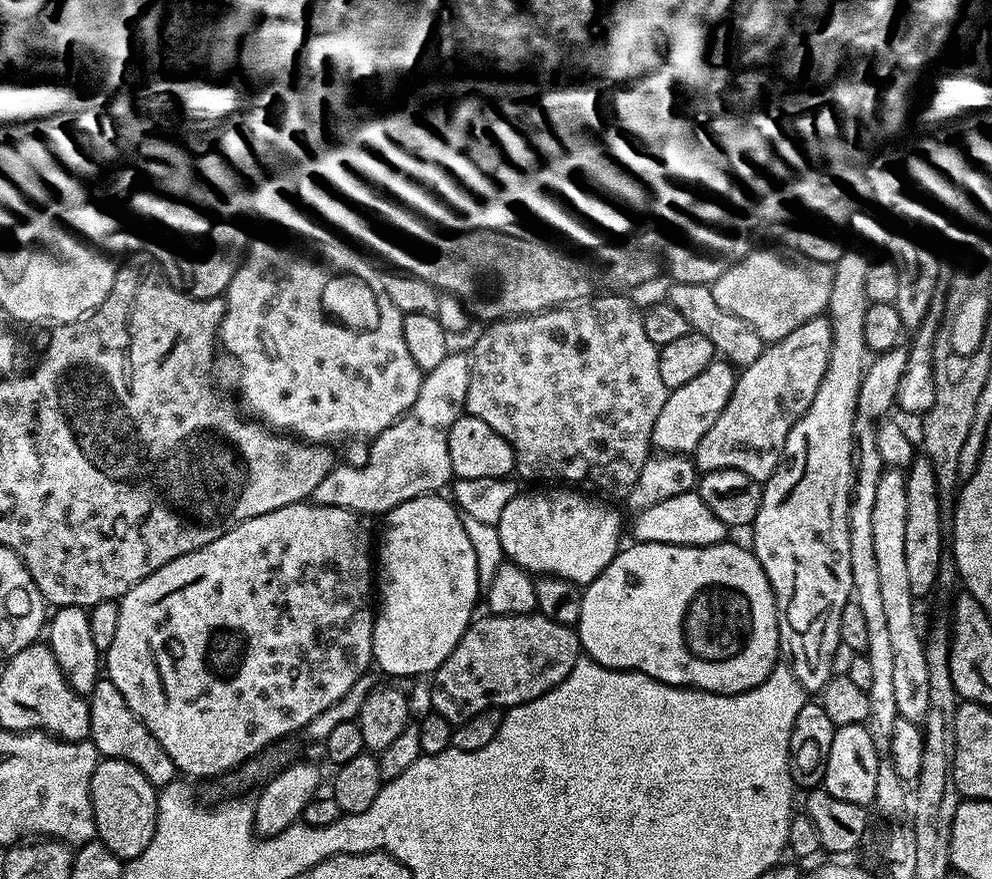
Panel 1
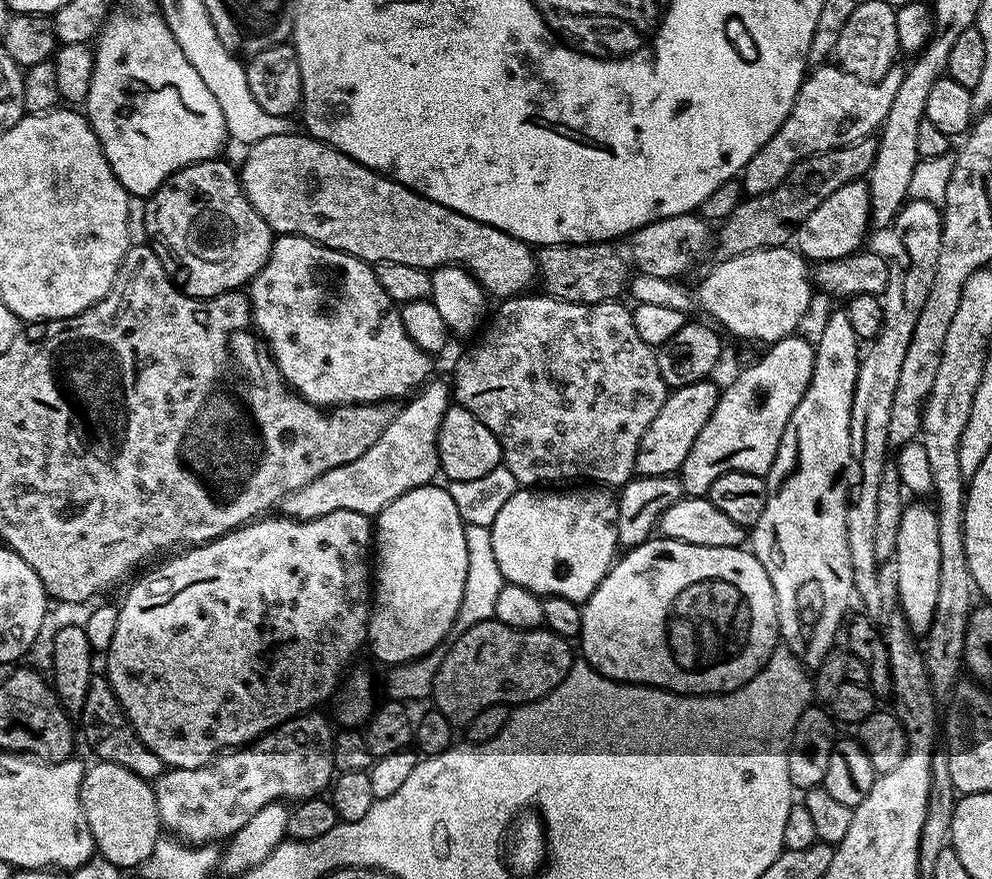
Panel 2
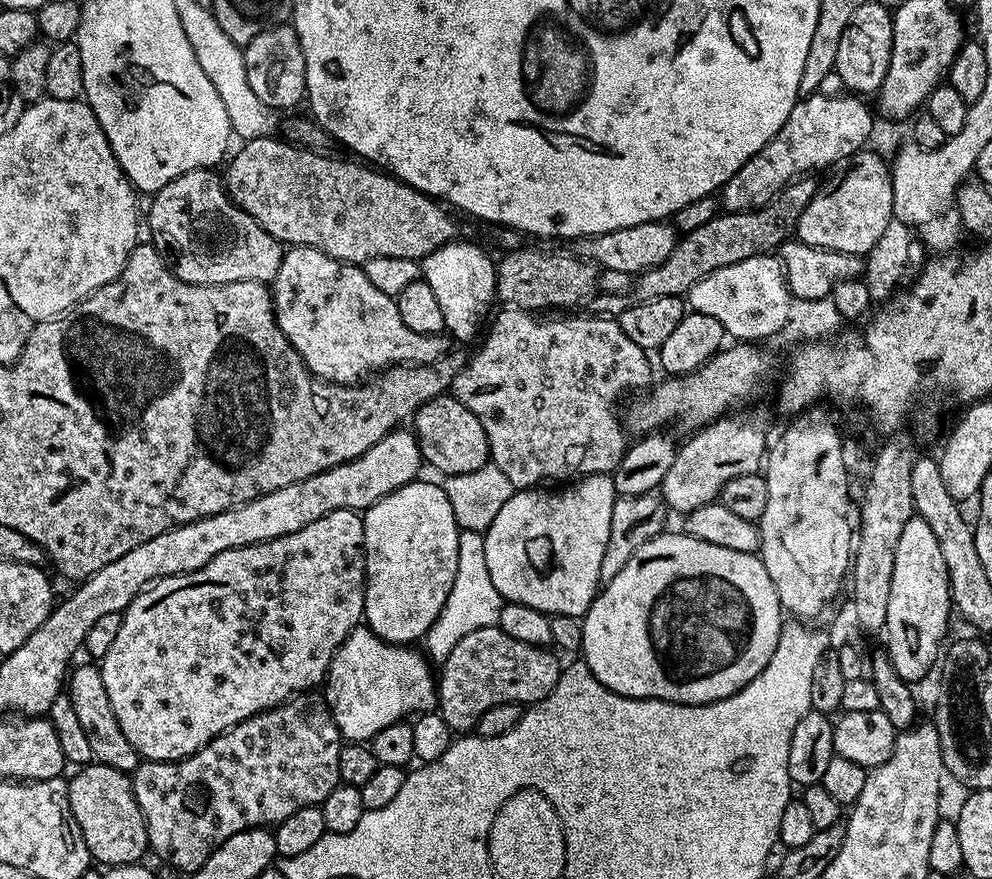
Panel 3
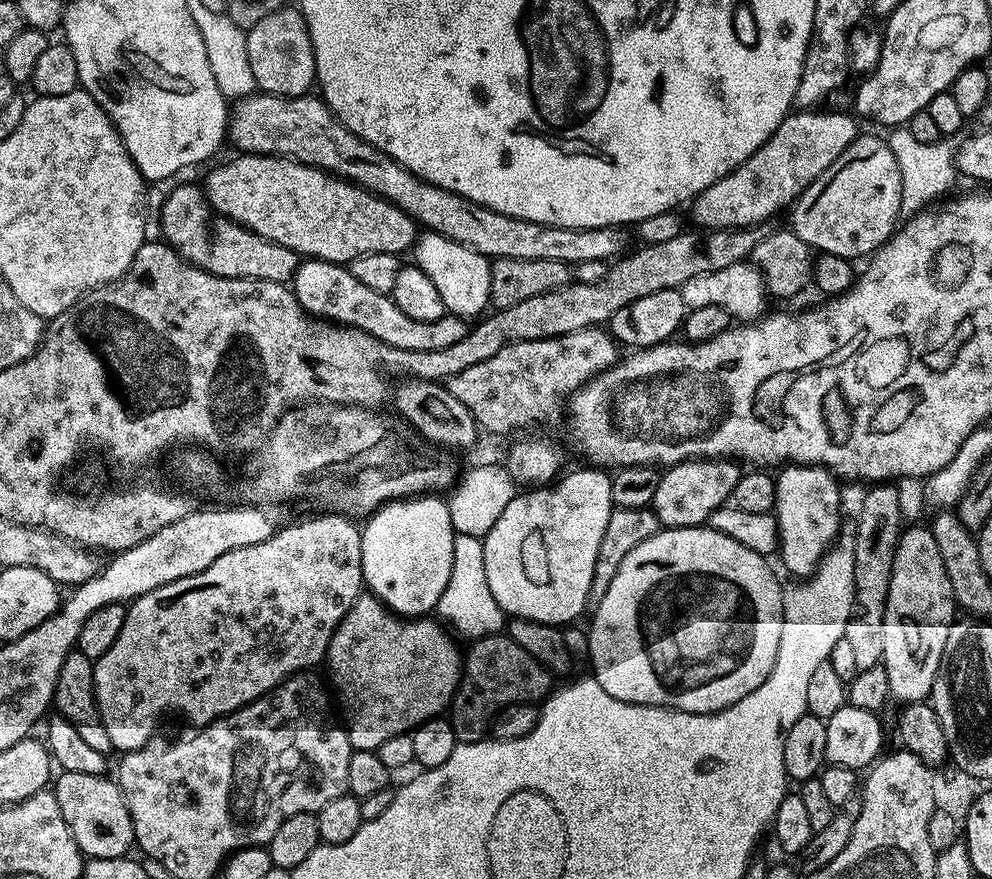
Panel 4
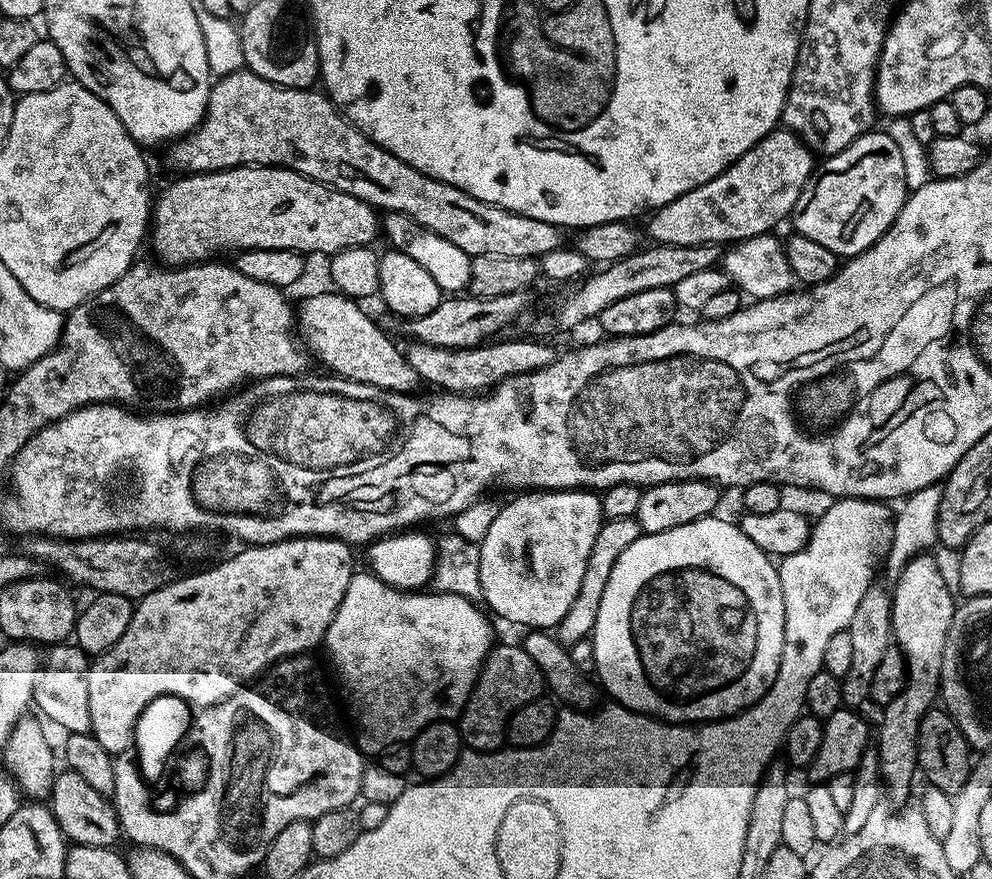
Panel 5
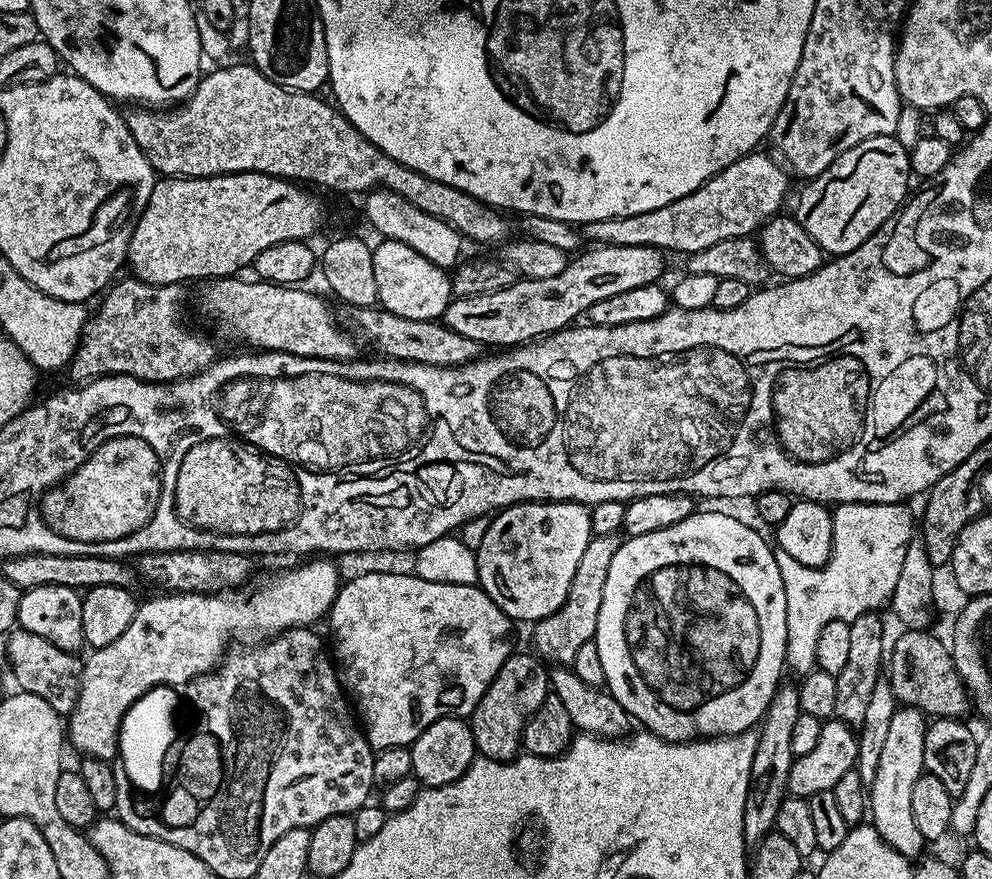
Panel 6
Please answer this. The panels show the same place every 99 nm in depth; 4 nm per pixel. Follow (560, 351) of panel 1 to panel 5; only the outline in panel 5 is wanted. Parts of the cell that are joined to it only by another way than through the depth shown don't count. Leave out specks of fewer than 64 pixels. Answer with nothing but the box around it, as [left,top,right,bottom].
[406,339,554,394]

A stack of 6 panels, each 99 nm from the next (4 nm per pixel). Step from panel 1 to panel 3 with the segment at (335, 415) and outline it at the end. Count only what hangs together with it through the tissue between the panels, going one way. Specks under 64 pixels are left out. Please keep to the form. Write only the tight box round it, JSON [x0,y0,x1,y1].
[270,247,450,384]

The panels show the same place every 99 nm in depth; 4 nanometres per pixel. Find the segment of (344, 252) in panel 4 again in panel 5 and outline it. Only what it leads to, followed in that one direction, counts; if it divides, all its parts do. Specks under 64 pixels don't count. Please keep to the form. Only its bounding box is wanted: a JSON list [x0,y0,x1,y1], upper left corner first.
[150,168,382,266]

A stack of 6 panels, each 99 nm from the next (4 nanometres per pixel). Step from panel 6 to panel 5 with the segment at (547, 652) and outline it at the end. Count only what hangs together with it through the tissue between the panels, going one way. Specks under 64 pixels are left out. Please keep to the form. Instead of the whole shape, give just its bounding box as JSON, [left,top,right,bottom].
[554,516,641,646]

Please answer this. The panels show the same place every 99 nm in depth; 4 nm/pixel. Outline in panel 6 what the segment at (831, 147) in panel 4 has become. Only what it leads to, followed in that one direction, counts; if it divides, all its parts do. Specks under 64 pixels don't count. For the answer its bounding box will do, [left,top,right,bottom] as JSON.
[583,150,789,254]

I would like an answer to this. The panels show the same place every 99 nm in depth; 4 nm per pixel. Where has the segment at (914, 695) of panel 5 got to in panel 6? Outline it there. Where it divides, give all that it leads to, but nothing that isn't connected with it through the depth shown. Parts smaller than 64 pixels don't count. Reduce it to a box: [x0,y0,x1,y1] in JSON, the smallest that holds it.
[868,707,927,858]

